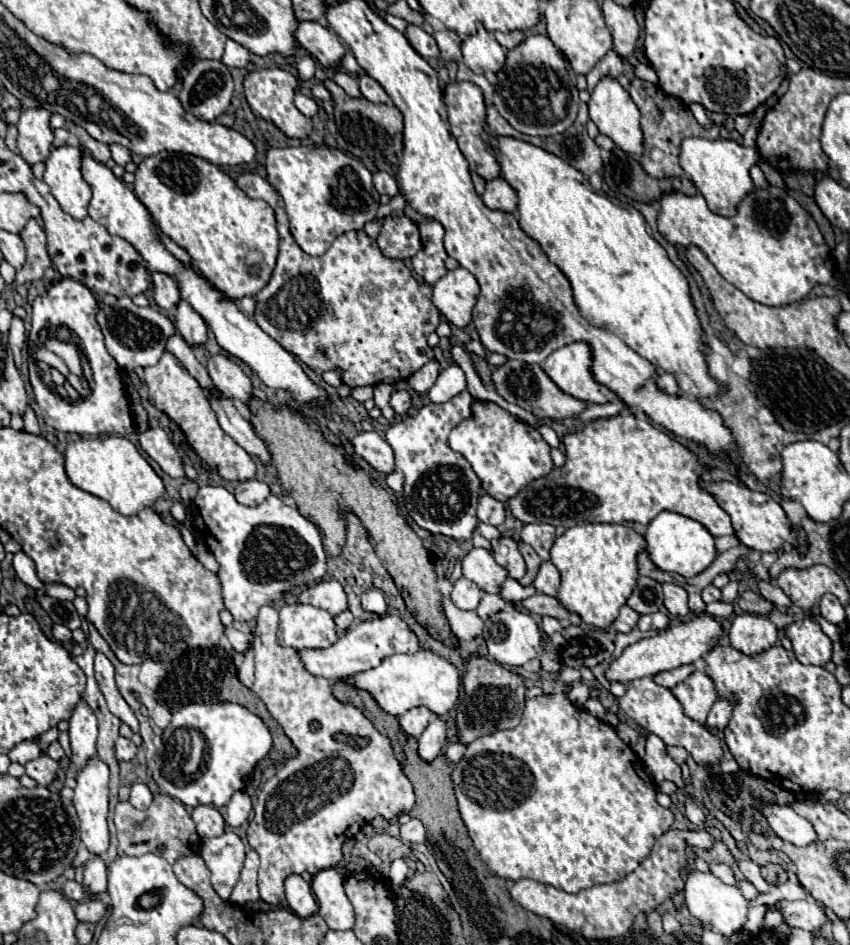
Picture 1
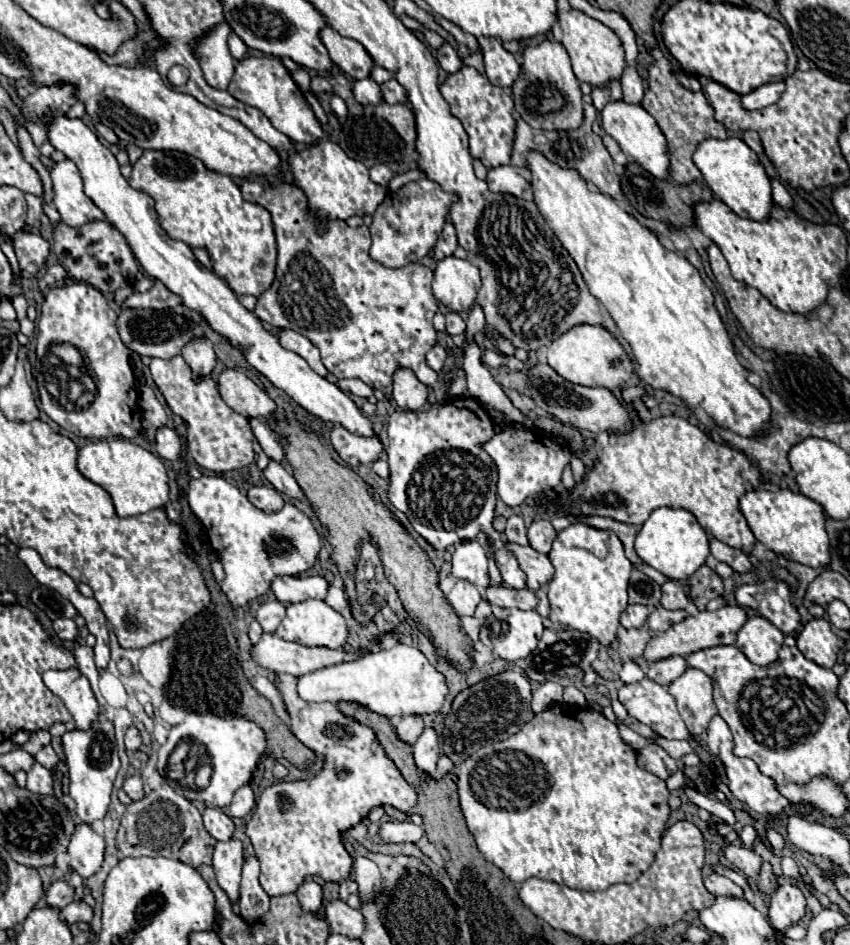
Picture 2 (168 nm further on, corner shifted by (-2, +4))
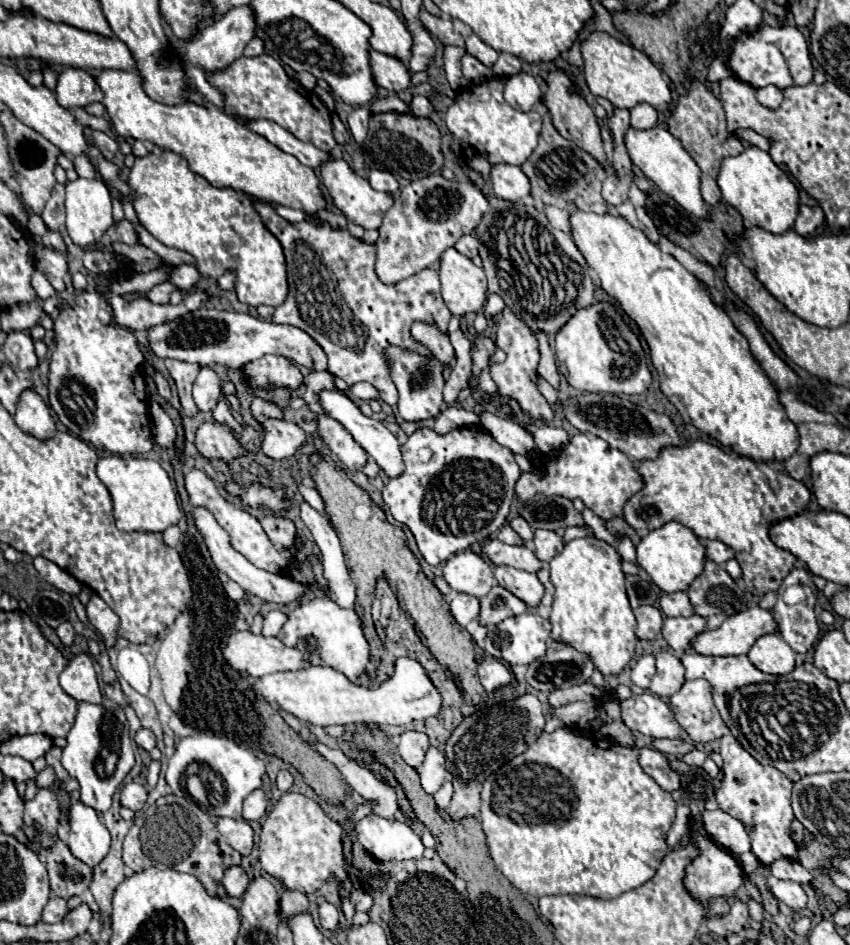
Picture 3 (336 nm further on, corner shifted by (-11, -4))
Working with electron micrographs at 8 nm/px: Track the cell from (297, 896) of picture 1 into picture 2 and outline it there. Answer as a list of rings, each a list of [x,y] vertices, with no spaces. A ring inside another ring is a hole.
[[[303,882],[295,894],[305,912],[317,912],[323,904],[323,892],[317,882]]]

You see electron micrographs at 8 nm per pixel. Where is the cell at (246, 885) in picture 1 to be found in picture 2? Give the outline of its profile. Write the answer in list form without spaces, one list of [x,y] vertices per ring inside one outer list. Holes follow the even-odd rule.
[[[251,856],[243,864],[241,916],[251,924],[269,910],[269,896],[259,884],[259,858]]]

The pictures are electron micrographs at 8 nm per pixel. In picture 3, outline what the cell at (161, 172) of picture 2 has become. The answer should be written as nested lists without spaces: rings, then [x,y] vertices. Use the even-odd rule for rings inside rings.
[[[170,150],[150,152],[144,158],[136,158],[130,168],[128,186],[132,188],[132,204],[140,224],[162,244],[190,252],[196,258],[196,266],[200,274],[208,278],[218,278],[222,272],[232,270],[236,274],[236,294],[238,300],[250,306],[280,306],[288,294],[286,282],[286,262],[282,254],[280,242],[264,228],[258,212],[252,206],[248,194],[232,190],[232,188],[216,188],[202,176],[190,170],[188,162]]]

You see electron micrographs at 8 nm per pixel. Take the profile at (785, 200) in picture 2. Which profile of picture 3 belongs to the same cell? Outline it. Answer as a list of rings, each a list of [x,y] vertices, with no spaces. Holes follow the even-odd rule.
[[[802,206],[800,214],[798,214],[798,220],[794,223],[794,230],[801,236],[811,236],[823,224],[824,214],[818,206],[816,208]]]

